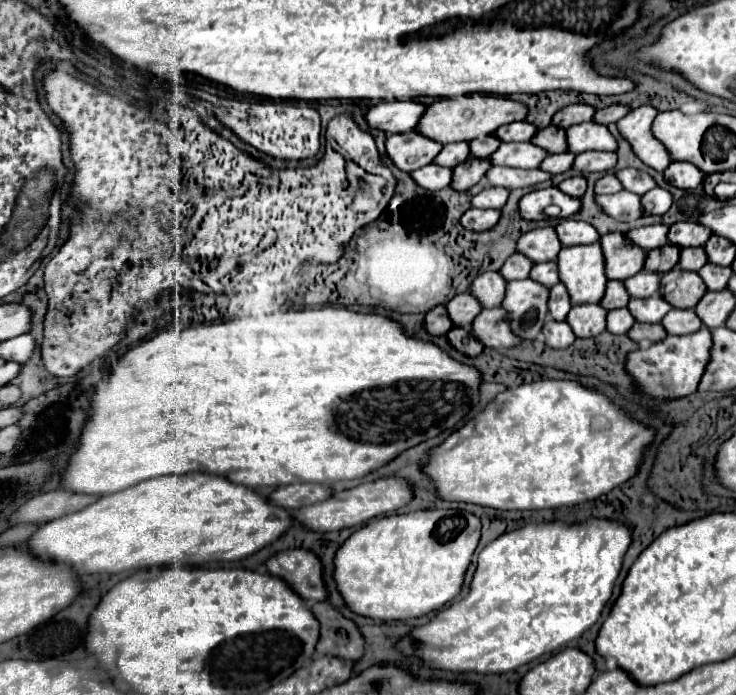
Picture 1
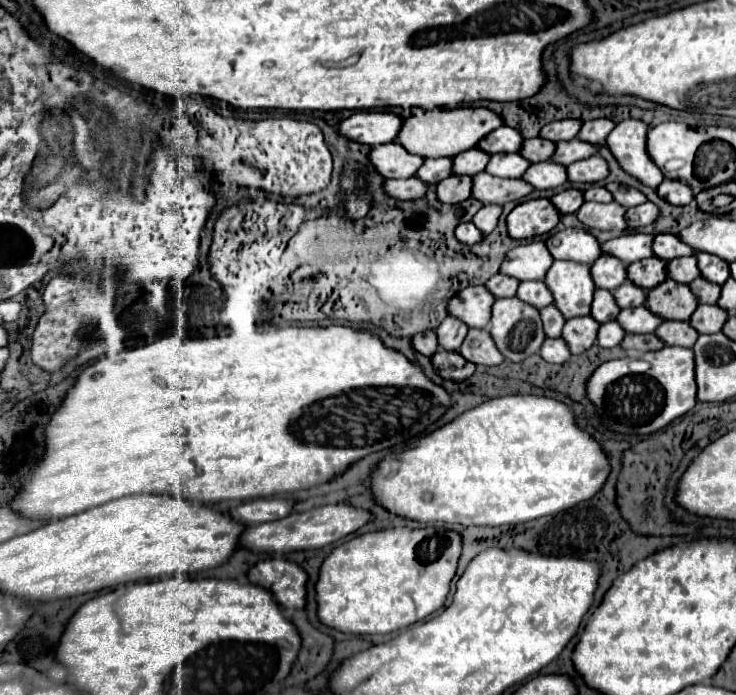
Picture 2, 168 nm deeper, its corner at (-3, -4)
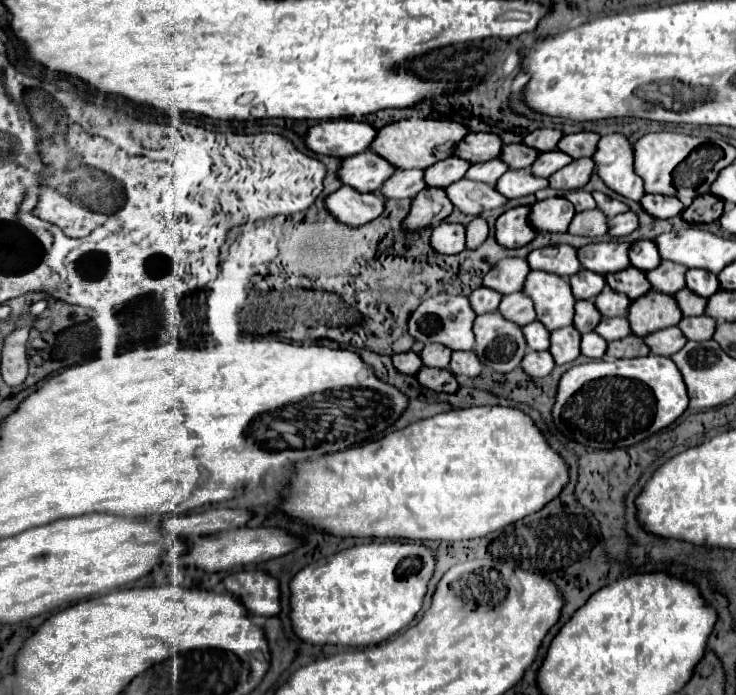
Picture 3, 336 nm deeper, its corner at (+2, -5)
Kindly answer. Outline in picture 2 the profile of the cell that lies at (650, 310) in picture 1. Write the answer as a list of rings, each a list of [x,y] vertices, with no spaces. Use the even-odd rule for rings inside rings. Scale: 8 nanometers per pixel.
[[[645,307],[623,309],[615,321],[625,329],[625,333],[653,333],[661,323],[661,319]]]

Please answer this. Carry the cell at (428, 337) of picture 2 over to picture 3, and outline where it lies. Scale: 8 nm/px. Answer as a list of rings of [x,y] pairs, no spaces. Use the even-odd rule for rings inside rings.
[[[400,352],[392,356],[392,362],[396,366],[396,370],[400,370],[402,374],[416,374],[420,370],[420,354],[418,352]]]

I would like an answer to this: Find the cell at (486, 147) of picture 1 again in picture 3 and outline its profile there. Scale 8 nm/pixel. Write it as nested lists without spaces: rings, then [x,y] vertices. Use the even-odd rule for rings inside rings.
[[[450,156],[446,160],[440,160],[436,162],[434,166],[426,168],[424,172],[424,180],[428,186],[434,186],[434,188],[446,188],[448,184],[456,182],[456,180],[462,180],[464,178],[464,172],[468,172],[472,164],[468,164],[468,160],[460,160],[458,156]]]

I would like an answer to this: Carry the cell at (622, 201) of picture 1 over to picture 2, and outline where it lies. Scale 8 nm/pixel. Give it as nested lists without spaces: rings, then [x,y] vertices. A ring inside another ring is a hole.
[[[583,203],[581,209],[577,211],[577,219],[587,227],[587,229],[619,229],[625,231],[625,207],[619,203]]]

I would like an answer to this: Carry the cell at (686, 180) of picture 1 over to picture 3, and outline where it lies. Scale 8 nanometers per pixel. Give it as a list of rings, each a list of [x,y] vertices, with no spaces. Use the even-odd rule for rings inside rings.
[[[646,194],[640,200],[640,204],[650,216],[662,218],[662,220],[678,216],[684,210],[684,204],[680,204],[680,200],[676,200],[674,196],[660,196],[660,194]]]

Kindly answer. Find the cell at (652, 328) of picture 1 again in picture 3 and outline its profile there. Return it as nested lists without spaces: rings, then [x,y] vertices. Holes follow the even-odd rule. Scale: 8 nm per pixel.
[[[626,336],[624,340],[616,340],[608,344],[606,356],[610,358],[636,358],[636,356],[648,356],[650,348],[644,344],[644,338],[640,336]]]

